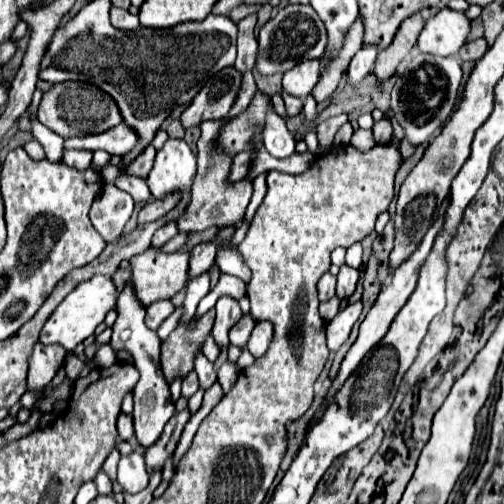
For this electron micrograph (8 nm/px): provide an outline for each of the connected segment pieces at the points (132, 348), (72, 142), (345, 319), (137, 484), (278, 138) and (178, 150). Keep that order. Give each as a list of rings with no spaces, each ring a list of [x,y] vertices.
[[[132,280],[126,282],[124,290],[120,292],[118,296],[118,302],[116,302],[116,312],[118,312],[118,318],[112,326],[112,340],[110,340],[110,346],[118,352],[118,350],[126,350],[132,354],[134,358],[134,366],[138,368],[140,372],[140,380],[134,388],[134,430],[136,430],[136,440],[148,448],[152,446],[164,424],[170,420],[170,416],[176,412],[174,408],[174,402],[172,400],[166,400],[166,394],[168,394],[168,384],[166,384],[166,376],[162,372],[162,364],[160,364],[160,346],[162,346],[162,340],[158,338],[156,332],[148,330],[146,324],[144,324],[144,306],[140,304],[140,300],[136,300],[136,294],[132,292]]]
[[[118,124],[116,128],[110,128],[102,134],[92,136],[78,136],[64,140],[64,148],[78,148],[78,150],[106,150],[110,154],[128,154],[138,144],[138,134],[128,124]]]
[[[356,302],[356,304],[350,304],[346,306],[344,310],[340,310],[328,324],[326,324],[326,338],[328,338],[328,348],[330,352],[336,352],[342,342],[348,338],[354,322],[358,320],[362,312],[362,302]]]
[[[136,452],[122,456],[118,464],[118,484],[128,494],[138,494],[148,486],[148,470],[144,458]]]
[[[274,112],[268,116],[268,124],[262,132],[262,142],[274,158],[288,158],[294,154],[294,138],[288,132],[284,120]]]
[[[170,138],[156,154],[154,168],[146,182],[154,198],[186,192],[196,176],[196,154],[182,138]]]

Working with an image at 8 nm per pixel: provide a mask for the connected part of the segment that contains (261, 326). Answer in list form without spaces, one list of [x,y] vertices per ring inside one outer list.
[[[268,320],[266,322],[258,322],[254,326],[252,336],[248,340],[248,346],[246,346],[254,354],[254,358],[262,356],[268,350],[268,346],[272,342],[272,334],[274,334],[274,330],[272,330],[272,324]]]

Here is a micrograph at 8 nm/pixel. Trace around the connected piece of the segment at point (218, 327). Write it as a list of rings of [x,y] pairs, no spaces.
[[[224,296],[224,298],[220,298],[216,302],[216,322],[214,322],[214,328],[212,328],[212,338],[216,340],[216,344],[220,348],[228,348],[230,346],[230,342],[228,342],[228,330],[242,316],[244,314],[242,314],[242,310],[238,306],[238,300]]]

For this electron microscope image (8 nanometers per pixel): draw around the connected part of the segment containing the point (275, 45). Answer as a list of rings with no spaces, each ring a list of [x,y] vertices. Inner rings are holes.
[[[288,4],[278,10],[274,18],[270,18],[258,34],[258,56],[254,68],[268,76],[268,74],[284,74],[292,70],[296,64],[312,58],[320,58],[326,48],[326,28],[318,14],[304,4]]]

